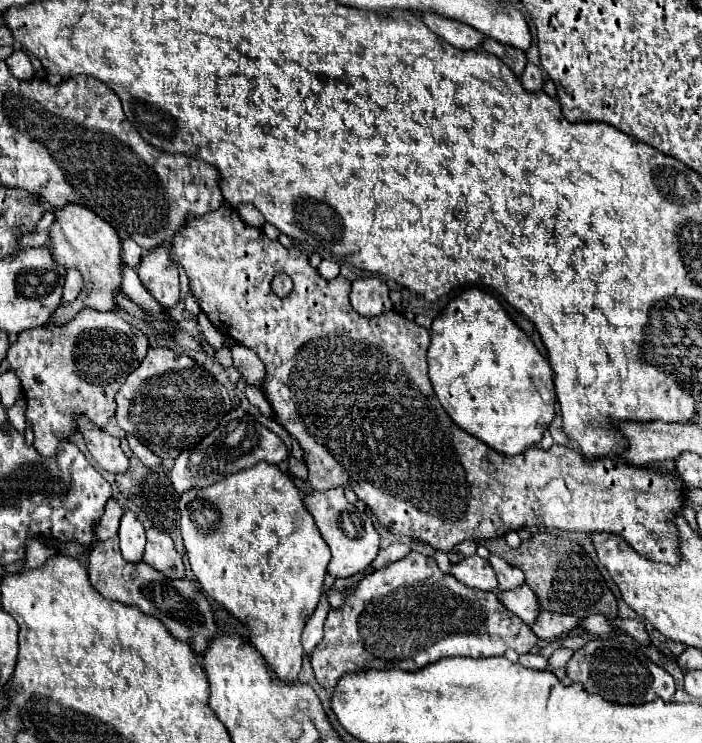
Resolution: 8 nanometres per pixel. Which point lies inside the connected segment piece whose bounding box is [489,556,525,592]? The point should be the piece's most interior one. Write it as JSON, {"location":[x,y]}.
{"location":[509,577]}

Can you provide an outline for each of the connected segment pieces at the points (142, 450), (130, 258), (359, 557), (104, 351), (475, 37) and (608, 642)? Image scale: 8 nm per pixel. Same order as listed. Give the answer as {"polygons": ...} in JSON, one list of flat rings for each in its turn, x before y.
{"polygons":[[[127,436,127,442,129,442,129,448,133,450,133,454,147,466,147,468,153,468,153,466,159,466,163,460,157,456,157,454,153,454,147,446,143,446,135,436]],[[131,238,123,240,121,244,123,244,123,246,121,246,121,250,123,250,123,262,129,264,131,268,139,268,139,260,141,260,141,256,143,256,141,246,139,246,135,240,131,240]],[[341,488,331,490,315,490,303,496,305,510,313,516,323,540,331,548,331,562,327,566,327,572,335,578,349,578,353,574,363,572,377,556,379,552,379,534,369,518,367,512,357,510,355,504,351,504]],[[91,308,81,310,69,324,59,328,35,328,19,334,19,340,9,348,7,362,23,384,23,394,27,400,27,420,33,424,35,448,43,456,53,456,61,440,69,440,71,432,77,432,73,426,73,414,85,414,97,426,105,426,109,418,115,416,115,394,125,382,125,376,131,374,143,360,149,348,147,336,115,316,113,312,97,312]],[[421,12,419,16,431,32,435,32,439,38,443,38,445,42,449,42,451,46,459,50,471,50,471,48,481,46,483,34,467,24,449,20,445,16,435,16,435,12]],[[623,632,611,634,607,638,593,638,573,654,565,666,565,672,571,682,583,684,585,692,599,694,615,704,641,704,655,698,669,702,675,694,673,676,665,668,653,664,641,650,643,646]]]}

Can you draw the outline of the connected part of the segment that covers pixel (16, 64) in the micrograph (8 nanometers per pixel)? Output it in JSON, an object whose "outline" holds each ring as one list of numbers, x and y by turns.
{"outline":[[23,50,13,52,5,62,7,62,9,72,11,72,15,78,19,78,19,80,31,80,33,74,35,74,29,56,27,56]]}

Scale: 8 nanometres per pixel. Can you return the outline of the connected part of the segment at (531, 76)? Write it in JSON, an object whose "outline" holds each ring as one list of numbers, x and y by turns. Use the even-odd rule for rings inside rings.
{"outline":[[527,64,523,76,521,76,521,84,525,90,529,92,537,92,543,88,543,76,541,76,541,70,535,66,535,64]]}

